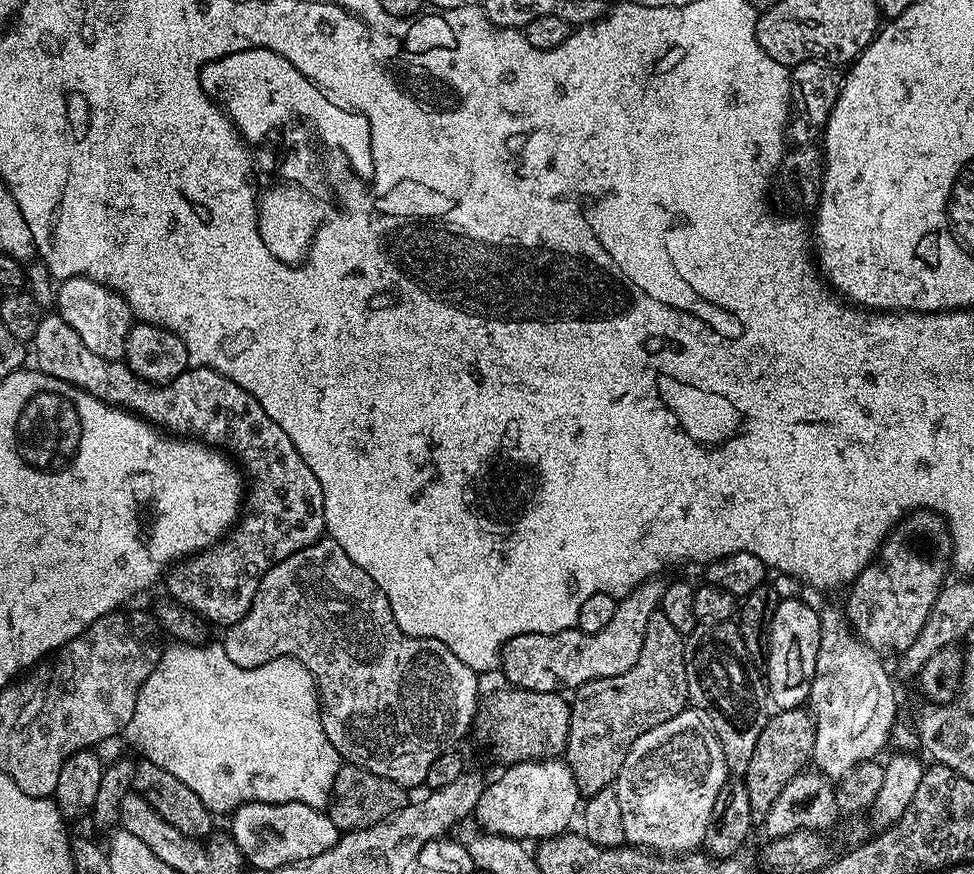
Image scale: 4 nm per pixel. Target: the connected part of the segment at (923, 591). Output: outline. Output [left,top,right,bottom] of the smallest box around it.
[846,510,952,654]

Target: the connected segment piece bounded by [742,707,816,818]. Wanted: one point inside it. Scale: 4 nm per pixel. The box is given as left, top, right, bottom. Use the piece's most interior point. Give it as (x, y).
(787, 741)

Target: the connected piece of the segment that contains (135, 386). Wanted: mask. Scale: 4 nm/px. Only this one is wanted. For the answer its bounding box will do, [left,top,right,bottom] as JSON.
[30,314,325,625]

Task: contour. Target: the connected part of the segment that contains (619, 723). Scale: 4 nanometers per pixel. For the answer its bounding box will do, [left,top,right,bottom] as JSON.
[562,610,689,798]

